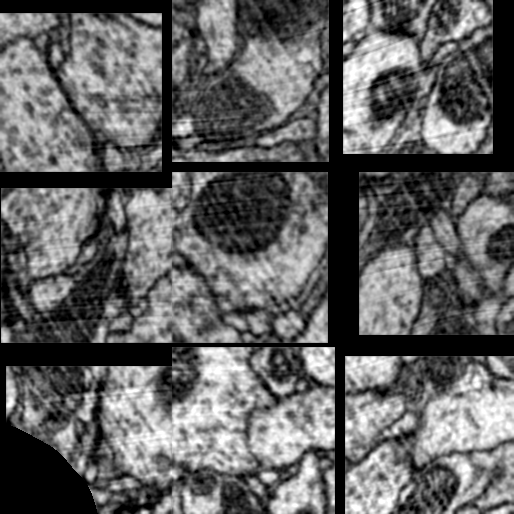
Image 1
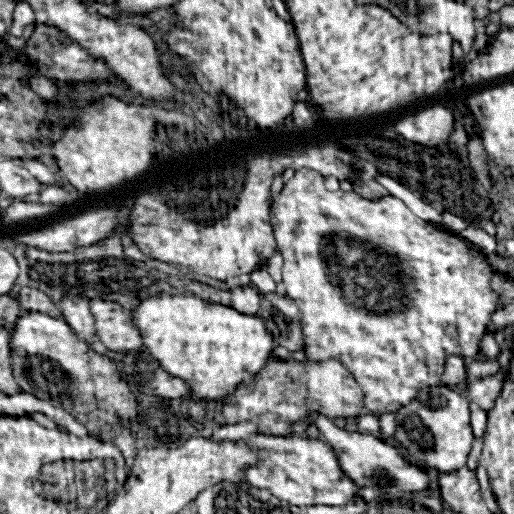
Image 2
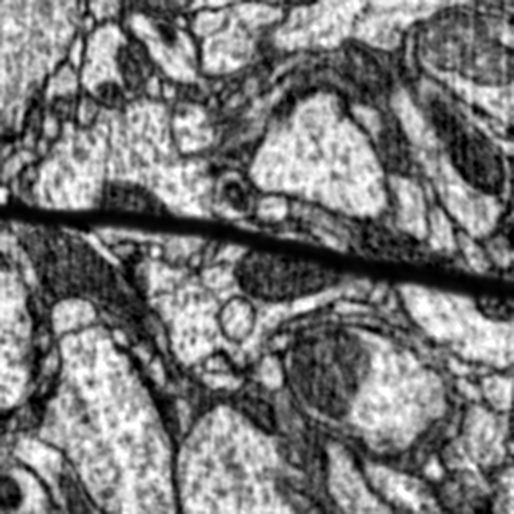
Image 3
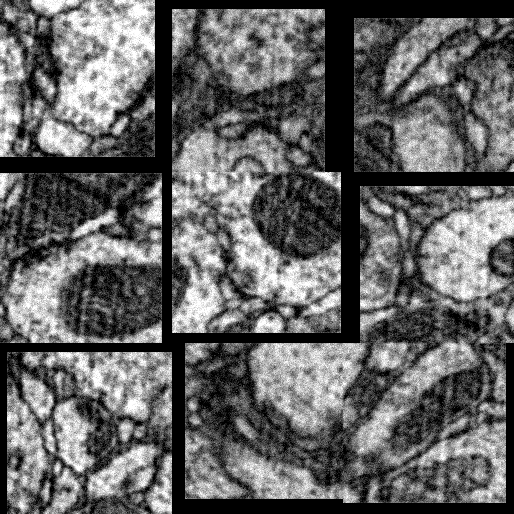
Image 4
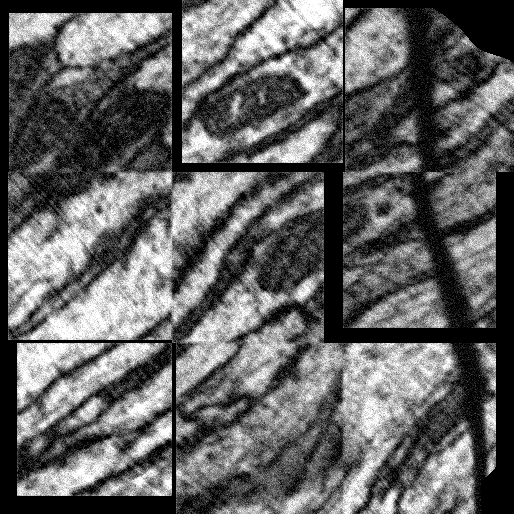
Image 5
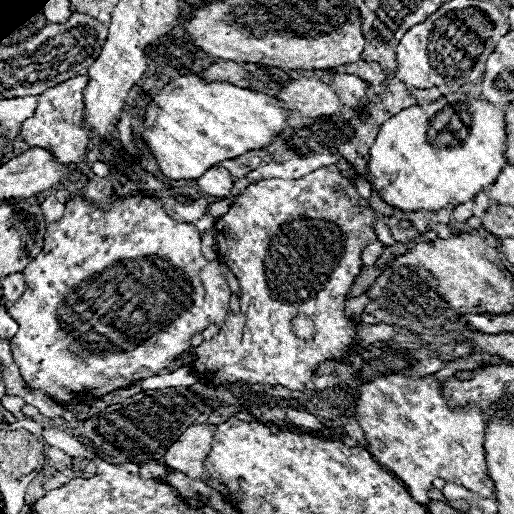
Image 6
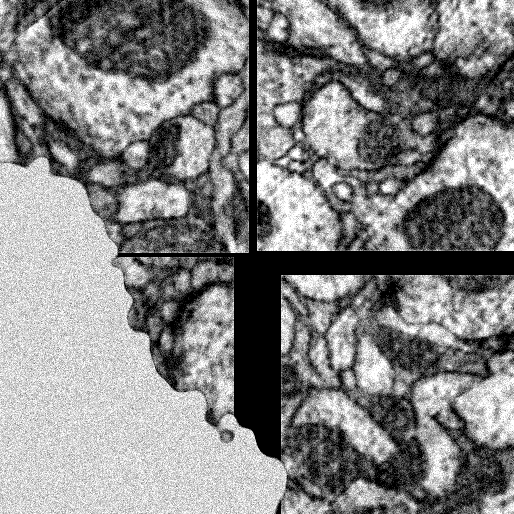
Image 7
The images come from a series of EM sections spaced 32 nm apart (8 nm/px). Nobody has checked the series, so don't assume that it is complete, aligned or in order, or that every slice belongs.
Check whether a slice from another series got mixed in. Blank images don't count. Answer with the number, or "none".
5

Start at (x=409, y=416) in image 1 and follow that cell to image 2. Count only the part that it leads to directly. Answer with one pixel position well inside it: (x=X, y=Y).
(x=237, y=433)

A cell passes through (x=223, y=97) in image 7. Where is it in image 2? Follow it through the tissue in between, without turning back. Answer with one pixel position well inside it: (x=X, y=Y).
(x=490, y=347)

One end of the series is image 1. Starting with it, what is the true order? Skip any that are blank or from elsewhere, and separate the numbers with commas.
1, 2, 3, 4, 6, 7

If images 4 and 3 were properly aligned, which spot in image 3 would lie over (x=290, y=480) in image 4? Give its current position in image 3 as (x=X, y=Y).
(x=319, y=32)

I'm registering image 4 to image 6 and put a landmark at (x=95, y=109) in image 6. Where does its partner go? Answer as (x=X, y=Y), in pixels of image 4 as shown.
(x=229, y=457)

